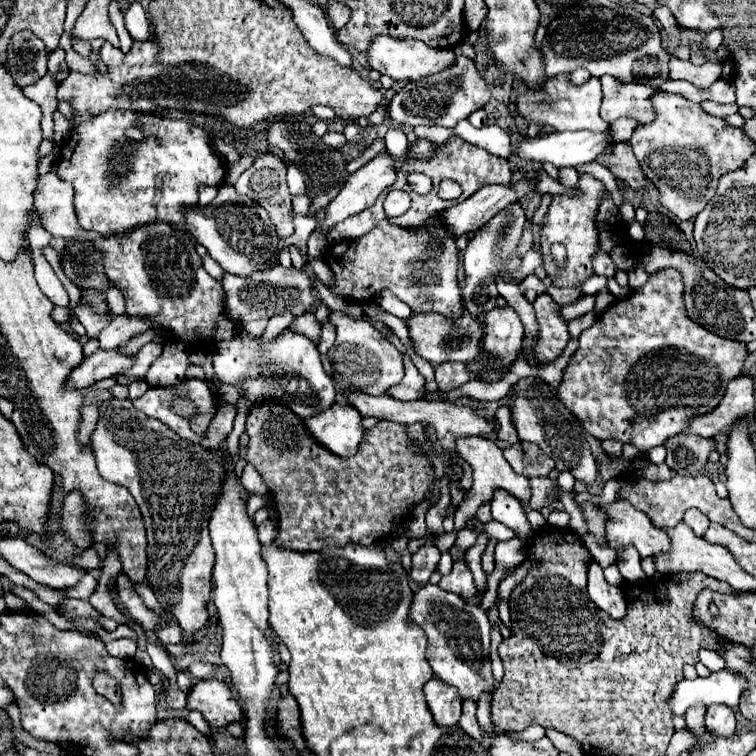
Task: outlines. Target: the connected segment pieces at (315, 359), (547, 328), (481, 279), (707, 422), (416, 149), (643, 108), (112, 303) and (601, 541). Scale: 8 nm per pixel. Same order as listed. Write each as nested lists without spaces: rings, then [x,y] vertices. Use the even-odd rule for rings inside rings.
[[[239,330],[231,340],[221,340],[215,344],[213,368],[223,384],[241,384],[247,414],[253,406],[271,400],[287,404],[287,408],[291,408],[297,416],[307,418],[331,408],[335,402],[335,384],[321,366],[317,344],[293,330],[283,330],[265,344],[261,338],[251,338],[245,330]]]
[[[539,294],[532,305],[539,322],[539,340],[531,352],[531,358],[539,364],[549,364],[563,354],[569,342],[567,322],[561,316],[559,304],[555,304],[549,294]]]
[[[511,204],[509,208],[497,212],[481,230],[477,230],[477,236],[467,244],[465,248],[465,286],[463,286],[463,302],[471,316],[479,318],[485,312],[493,310],[497,304],[497,286],[495,286],[495,272],[505,270],[505,258],[509,258],[521,238],[521,230],[525,224],[525,210],[519,204]]]
[[[745,372],[731,380],[721,404],[713,412],[705,416],[695,416],[693,420],[689,420],[689,426],[685,430],[695,432],[703,438],[715,438],[715,434],[719,434],[726,426],[733,426],[739,420],[751,424],[753,412],[753,376]]]
[[[417,140],[417,144],[409,146],[409,152],[411,152],[413,156],[419,156],[419,160],[427,160],[429,156],[435,154],[437,148],[439,148],[439,146],[433,146],[433,144],[427,142],[427,140]]]
[[[613,76],[601,78],[603,86],[603,104],[601,116],[607,122],[613,122],[621,116],[633,116],[643,122],[655,120],[655,108],[651,104],[651,96],[657,92],[647,84],[623,84]]]
[[[107,280],[105,296],[107,296],[109,308],[111,308],[113,314],[125,314],[125,298],[123,298],[123,294],[119,292],[119,288],[111,280]]]
[[[583,502],[583,514],[587,520],[587,534],[595,536],[595,540],[601,548],[607,548],[607,538],[603,532],[603,524],[607,520],[607,514],[601,508],[593,506],[591,502]]]

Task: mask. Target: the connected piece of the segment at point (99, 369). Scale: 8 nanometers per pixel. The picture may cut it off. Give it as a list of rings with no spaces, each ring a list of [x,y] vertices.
[[[97,350],[91,356],[83,358],[83,364],[79,364],[79,368],[75,368],[75,372],[71,372],[71,376],[67,378],[67,388],[83,390],[103,378],[119,376],[131,368],[131,362],[133,362],[133,358],[123,356],[117,350],[111,350],[111,352]]]

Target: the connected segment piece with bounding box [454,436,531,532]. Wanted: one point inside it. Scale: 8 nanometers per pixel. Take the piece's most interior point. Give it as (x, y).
(490, 470)

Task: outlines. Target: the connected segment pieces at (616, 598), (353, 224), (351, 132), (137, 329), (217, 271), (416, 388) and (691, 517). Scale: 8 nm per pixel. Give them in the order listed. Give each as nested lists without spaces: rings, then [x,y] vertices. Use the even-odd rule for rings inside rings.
[[[591,560],[589,566],[589,580],[587,580],[587,592],[589,598],[601,608],[605,610],[611,618],[619,620],[625,616],[627,612],[627,600],[625,600],[625,592],[619,586],[611,586],[605,582],[603,578],[603,568]]]
[[[383,190],[381,196],[377,198],[377,202],[375,202],[371,208],[365,208],[363,212],[359,212],[359,214],[355,214],[355,216],[343,220],[341,224],[337,224],[337,226],[331,230],[331,234],[327,236],[327,240],[329,240],[329,238],[331,238],[333,242],[343,242],[345,238],[353,240],[353,238],[359,238],[359,236],[367,234],[369,230],[373,230],[373,228],[379,224],[379,220],[385,220],[385,218],[387,218],[387,214],[385,214],[385,210],[383,210],[383,200],[385,200],[387,192],[389,192],[389,190]]]
[[[352,122],[348,123],[344,126],[343,134],[346,137],[347,141],[356,143],[357,145],[362,145],[362,137],[360,135],[359,125],[355,125]]]
[[[113,316],[109,326],[101,330],[99,334],[99,344],[103,350],[117,348],[125,344],[131,336],[137,336],[145,330],[151,330],[153,324],[147,318],[131,318],[131,316]]]
[[[209,256],[203,258],[203,268],[207,268],[207,272],[209,272],[215,280],[223,280],[223,276],[225,276],[225,270],[223,270],[215,260],[211,260]]]
[[[405,360],[405,376],[397,386],[391,386],[387,390],[389,396],[393,396],[395,400],[421,400],[425,398],[425,378],[417,372],[417,368],[413,366],[411,360]]]
[[[691,508],[691,510],[685,512],[683,522],[687,522],[687,524],[691,526],[691,530],[693,530],[697,536],[703,536],[703,534],[707,532],[707,528],[709,528],[709,520],[707,520],[707,516],[705,516],[703,512],[695,510],[695,508]]]

